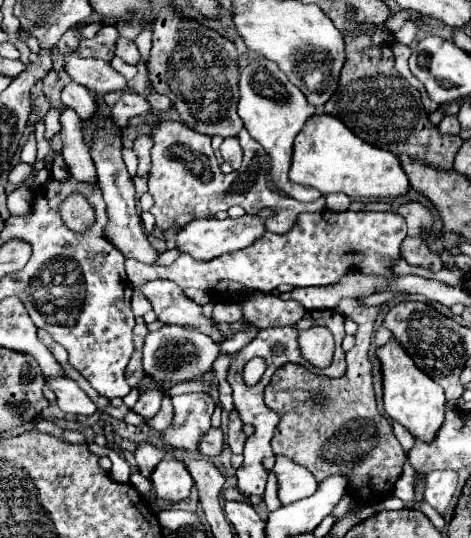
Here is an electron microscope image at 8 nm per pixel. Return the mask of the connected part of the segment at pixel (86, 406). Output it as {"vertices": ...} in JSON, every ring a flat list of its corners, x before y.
{"vertices":[[59,376,59,378,45,378,45,380,49,388,55,392,57,406,63,412,79,416,79,414,93,414,97,410,97,406,89,400,89,396,71,378]]}

